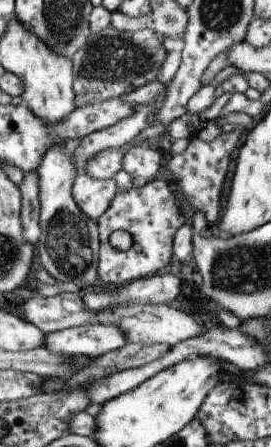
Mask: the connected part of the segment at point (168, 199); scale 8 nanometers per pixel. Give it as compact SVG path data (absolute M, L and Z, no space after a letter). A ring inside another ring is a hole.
M155 177L143 187L119 192L107 211L96 220L100 242L97 267L100 280L107 285L121 286L122 283L152 277L170 265L175 259L172 249L174 236L184 221L185 216L177 209L173 193L163 179ZM116 230L127 231L131 235L133 244L128 251L119 251L111 246L110 236Z

